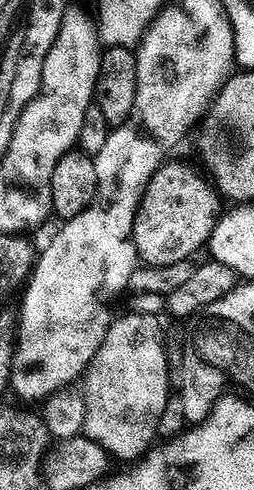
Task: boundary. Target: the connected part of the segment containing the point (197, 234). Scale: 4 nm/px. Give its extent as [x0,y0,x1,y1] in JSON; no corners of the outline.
[131,162,221,266]

